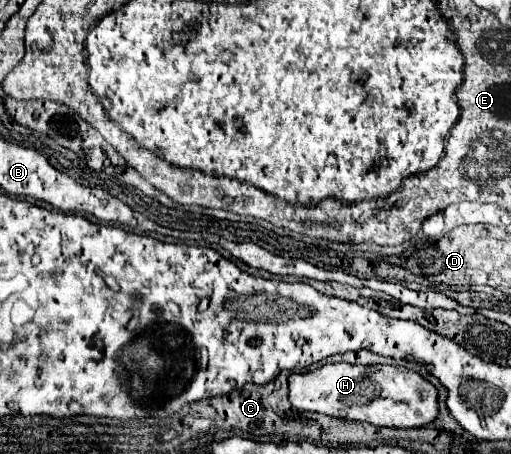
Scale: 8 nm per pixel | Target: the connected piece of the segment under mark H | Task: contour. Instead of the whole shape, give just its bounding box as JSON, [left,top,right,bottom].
[288,363,438,427]

